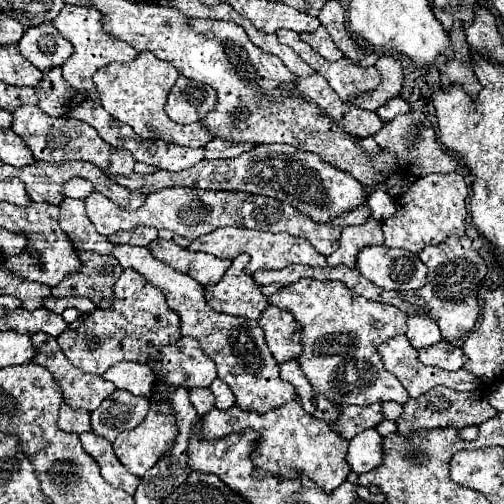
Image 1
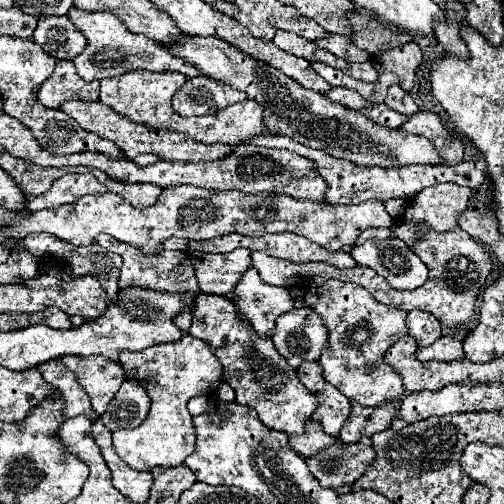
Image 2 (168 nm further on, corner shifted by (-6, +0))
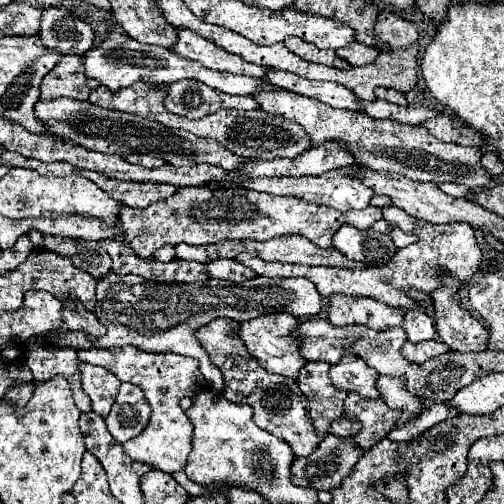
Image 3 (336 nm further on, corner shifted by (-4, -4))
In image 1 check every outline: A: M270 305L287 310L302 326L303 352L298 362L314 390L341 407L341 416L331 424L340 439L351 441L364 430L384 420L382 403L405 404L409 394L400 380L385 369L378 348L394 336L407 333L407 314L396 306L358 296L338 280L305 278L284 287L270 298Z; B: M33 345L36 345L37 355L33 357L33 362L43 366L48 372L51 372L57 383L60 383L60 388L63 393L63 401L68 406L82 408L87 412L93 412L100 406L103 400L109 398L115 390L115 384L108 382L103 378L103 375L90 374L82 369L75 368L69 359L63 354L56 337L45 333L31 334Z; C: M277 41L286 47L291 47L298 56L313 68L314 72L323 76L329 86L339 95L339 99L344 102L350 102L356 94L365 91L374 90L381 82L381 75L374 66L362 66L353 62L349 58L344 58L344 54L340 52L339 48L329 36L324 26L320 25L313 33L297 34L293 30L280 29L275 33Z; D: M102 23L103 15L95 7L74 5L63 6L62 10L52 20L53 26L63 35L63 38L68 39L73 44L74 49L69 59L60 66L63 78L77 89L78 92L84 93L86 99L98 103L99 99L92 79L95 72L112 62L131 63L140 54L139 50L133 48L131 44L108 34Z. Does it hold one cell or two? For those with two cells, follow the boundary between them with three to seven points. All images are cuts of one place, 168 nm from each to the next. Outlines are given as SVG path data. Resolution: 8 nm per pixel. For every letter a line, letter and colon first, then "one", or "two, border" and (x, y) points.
A: two, border (381, 404), (378, 402), (369, 405), (348, 404), (342, 407)
B: one
C: two, border (300, 34), (299, 37), (303, 41), (308, 43), (326, 59), (334, 61), (343, 57)
D: one

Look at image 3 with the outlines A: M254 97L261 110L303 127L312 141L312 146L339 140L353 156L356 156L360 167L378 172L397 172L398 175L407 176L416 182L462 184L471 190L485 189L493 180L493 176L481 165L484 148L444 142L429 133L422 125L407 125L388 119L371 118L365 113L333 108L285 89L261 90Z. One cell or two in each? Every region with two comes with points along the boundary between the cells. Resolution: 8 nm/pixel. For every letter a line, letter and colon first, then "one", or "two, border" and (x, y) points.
A: one

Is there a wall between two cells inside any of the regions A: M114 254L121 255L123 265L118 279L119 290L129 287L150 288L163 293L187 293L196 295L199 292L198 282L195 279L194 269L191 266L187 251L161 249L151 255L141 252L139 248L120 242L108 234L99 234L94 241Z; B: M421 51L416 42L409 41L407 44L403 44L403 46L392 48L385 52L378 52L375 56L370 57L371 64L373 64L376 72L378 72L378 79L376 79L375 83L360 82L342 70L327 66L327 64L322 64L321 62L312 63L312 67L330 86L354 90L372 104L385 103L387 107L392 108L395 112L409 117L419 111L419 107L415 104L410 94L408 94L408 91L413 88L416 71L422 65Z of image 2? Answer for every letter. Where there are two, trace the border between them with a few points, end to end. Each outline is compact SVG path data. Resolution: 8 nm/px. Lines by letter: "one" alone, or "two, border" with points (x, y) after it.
A: one
B: two, border (407, 91), (397, 84), (393, 84), (387, 90), (384, 102)

